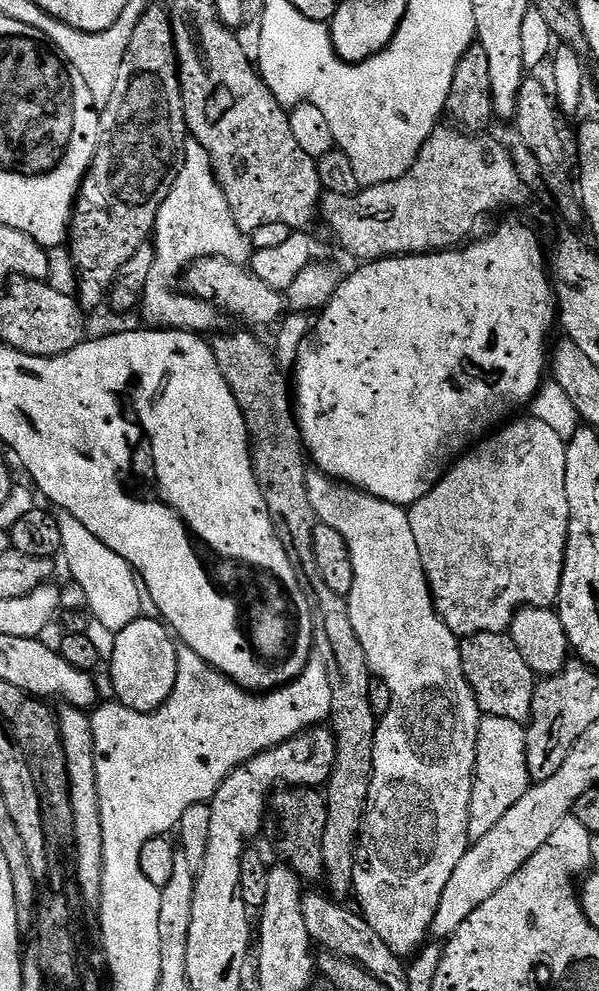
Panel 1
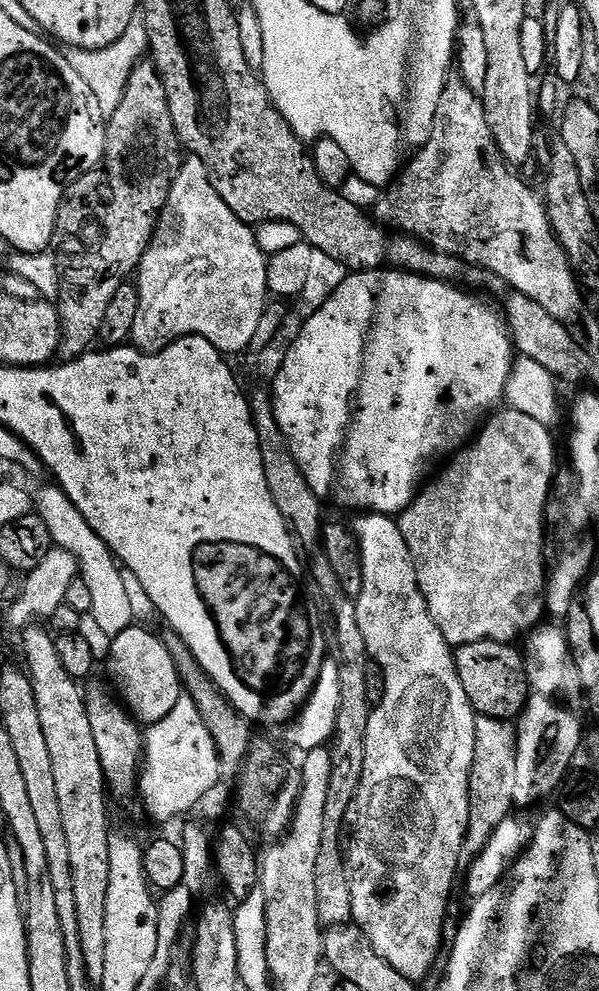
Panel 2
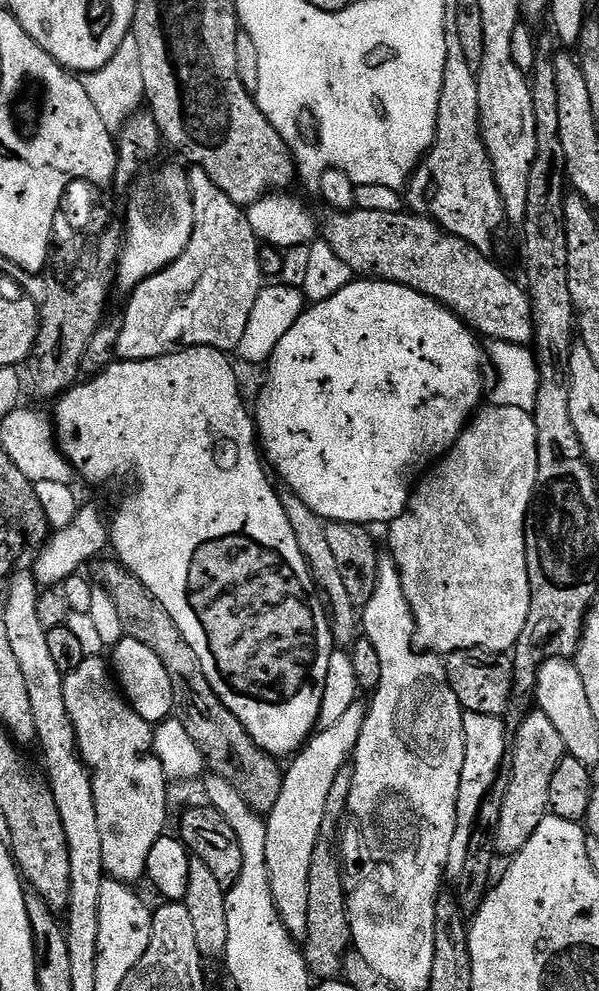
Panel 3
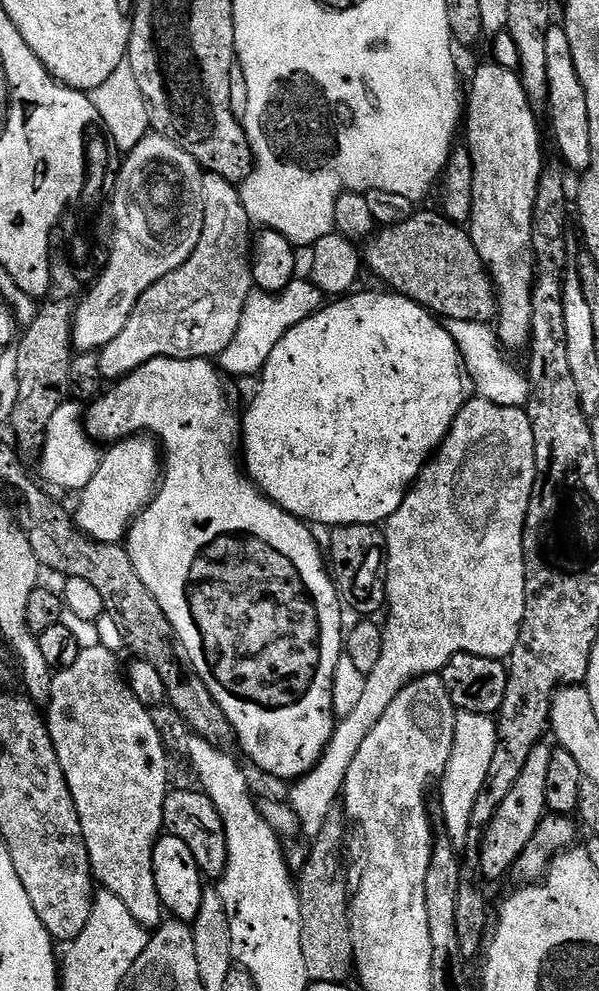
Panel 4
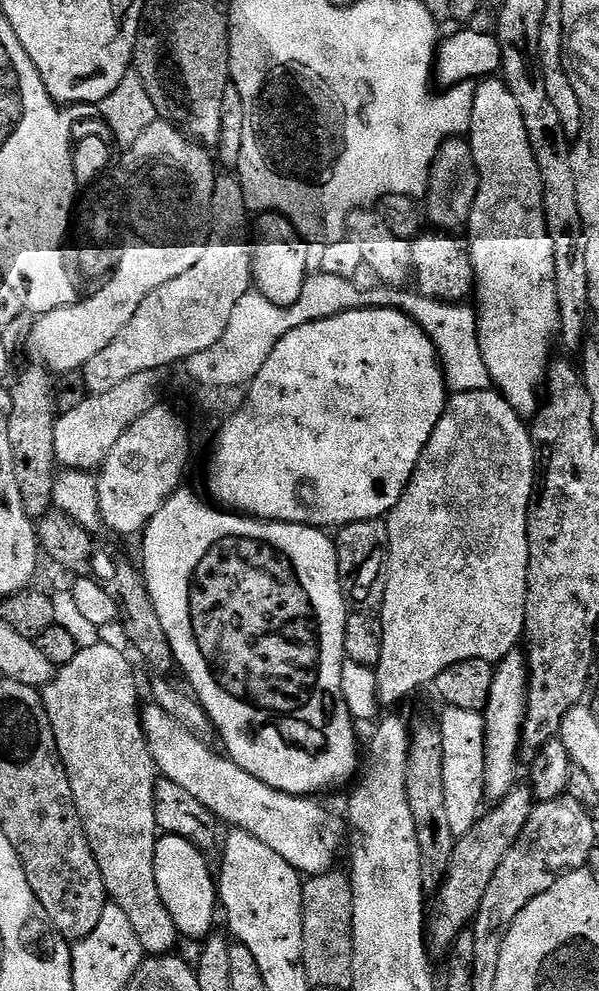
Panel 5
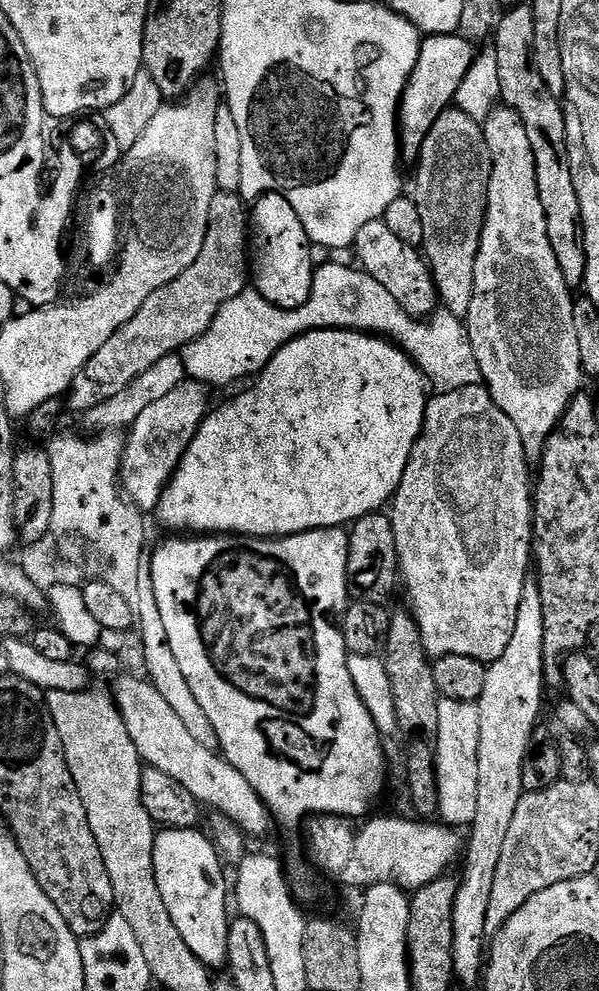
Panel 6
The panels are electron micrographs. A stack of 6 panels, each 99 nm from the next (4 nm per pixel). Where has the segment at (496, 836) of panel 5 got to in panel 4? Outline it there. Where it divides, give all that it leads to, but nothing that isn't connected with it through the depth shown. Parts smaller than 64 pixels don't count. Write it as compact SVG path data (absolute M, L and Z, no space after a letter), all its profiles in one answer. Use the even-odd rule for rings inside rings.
M544 742L530 750L526 767L522 769L518 782L514 782L514 790L510 790L510 794L502 801L502 806L498 806L498 814L494 814L490 826L484 831L480 843L480 871L485 881L500 880L511 873L519 855L529 845L539 824L544 820L548 812L546 778L550 775L551 757L552 748Z

